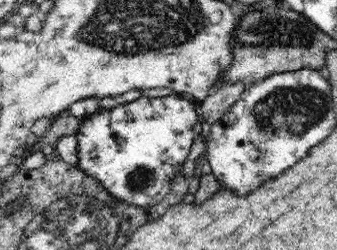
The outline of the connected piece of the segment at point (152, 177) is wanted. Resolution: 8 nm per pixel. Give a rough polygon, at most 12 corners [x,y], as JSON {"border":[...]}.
{"border":[[178,93],[82,118],[77,167],[138,207],[169,193],[196,138]]}

